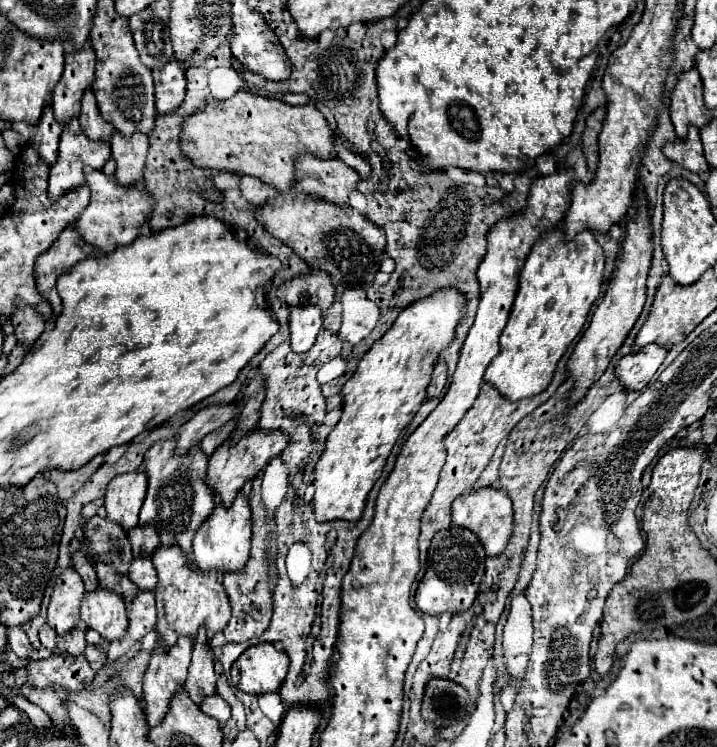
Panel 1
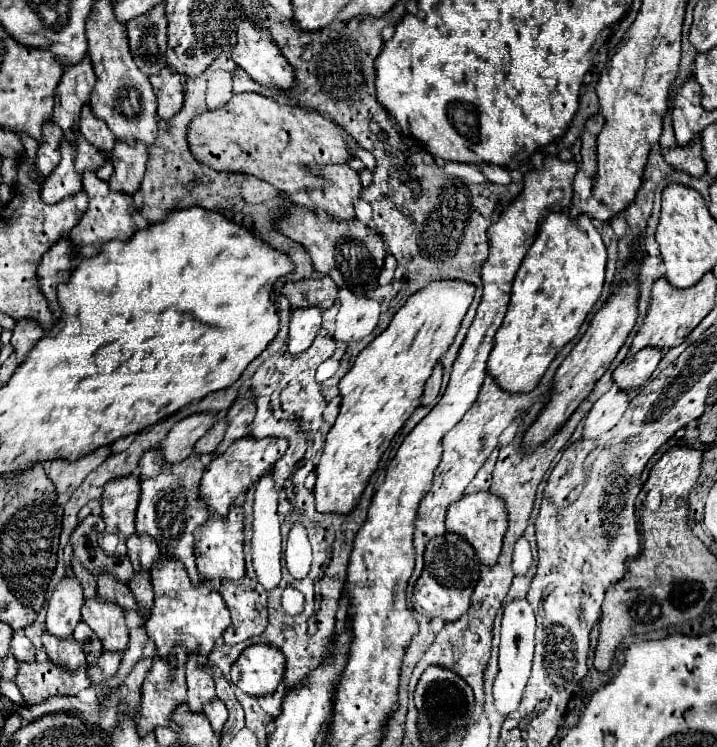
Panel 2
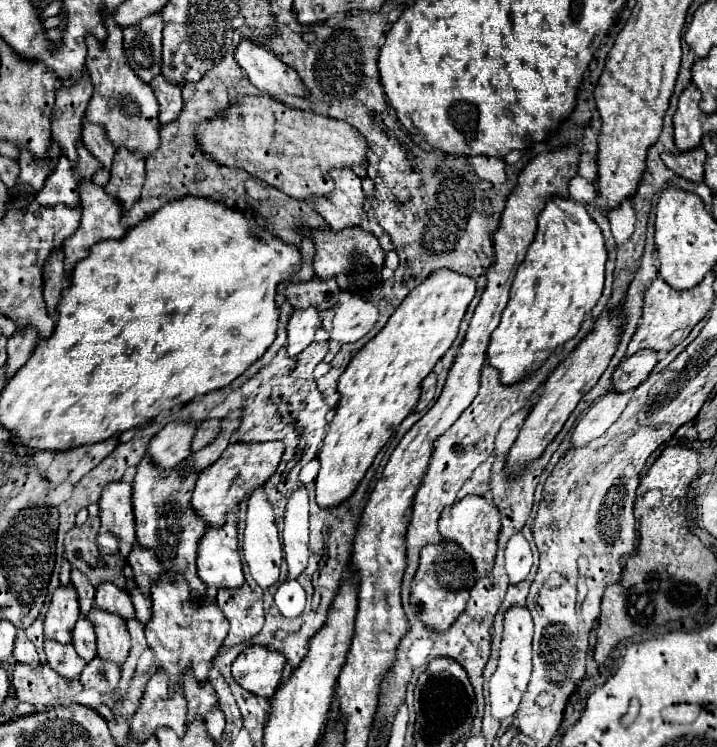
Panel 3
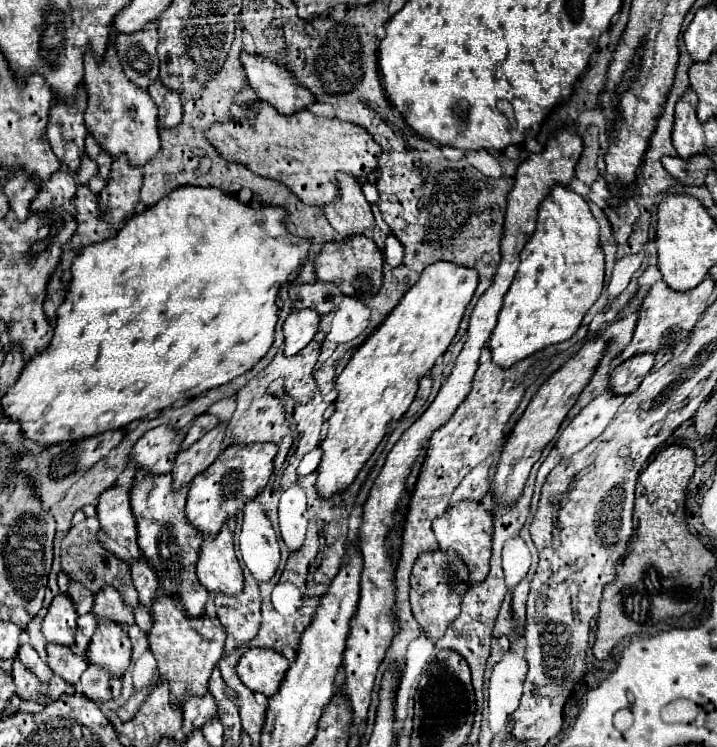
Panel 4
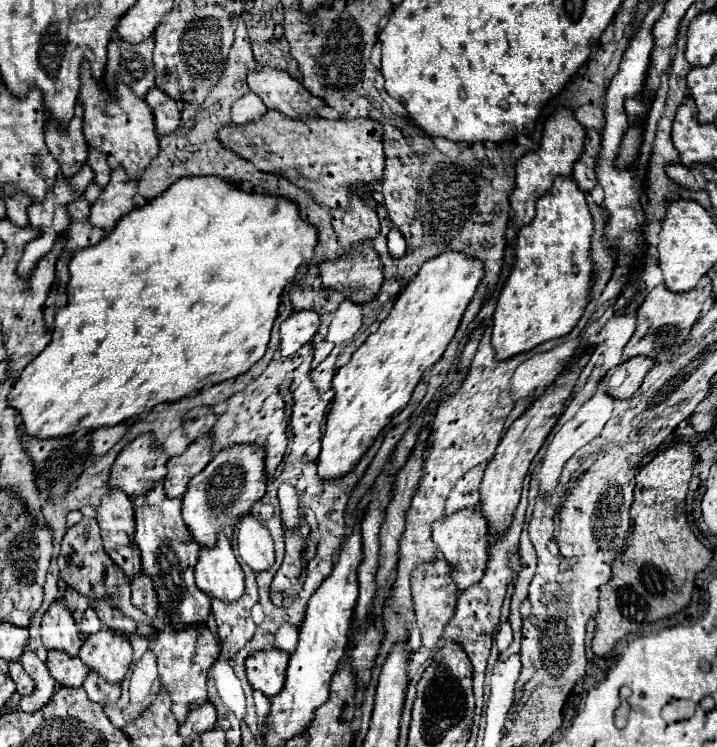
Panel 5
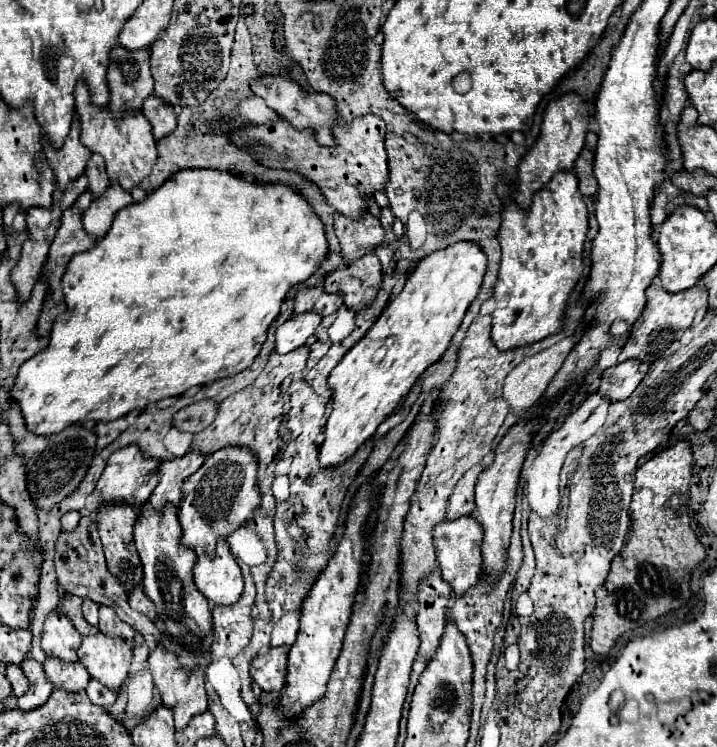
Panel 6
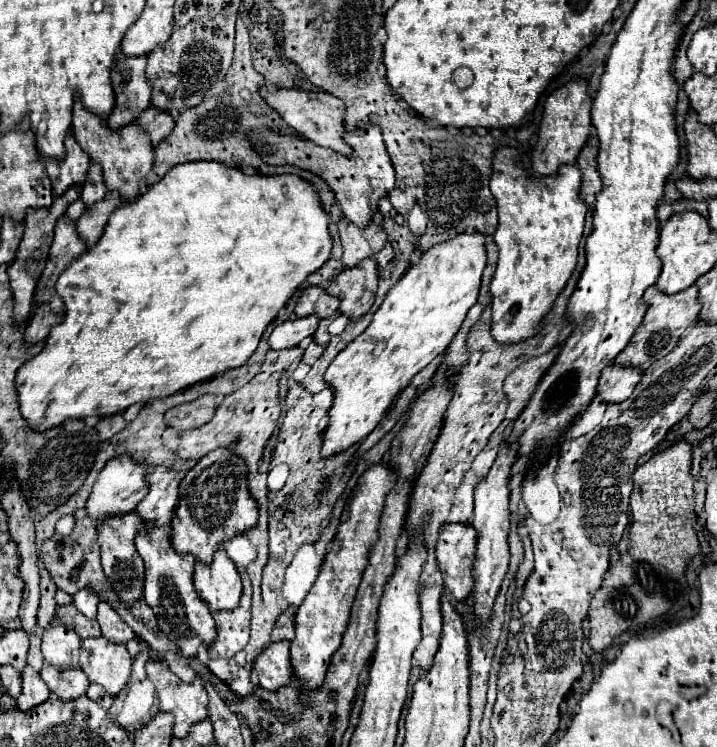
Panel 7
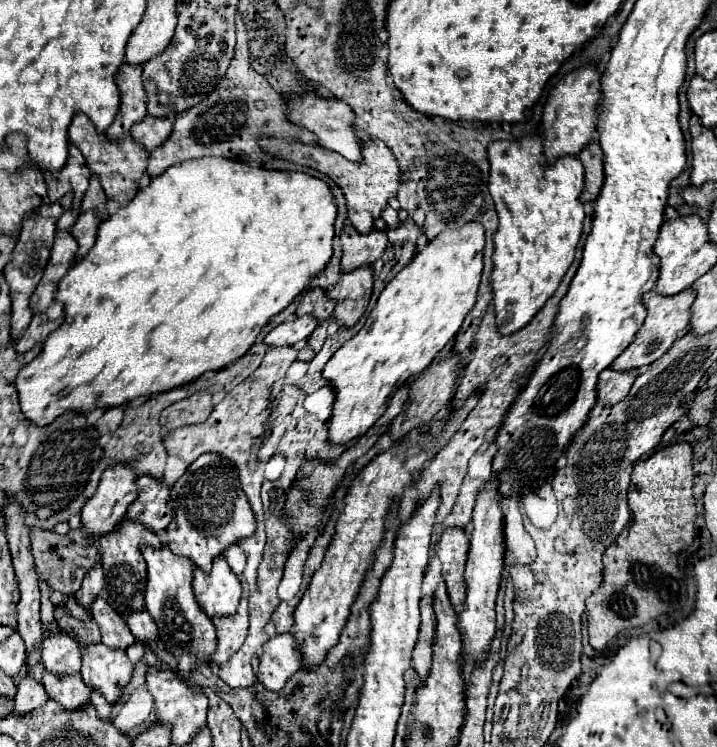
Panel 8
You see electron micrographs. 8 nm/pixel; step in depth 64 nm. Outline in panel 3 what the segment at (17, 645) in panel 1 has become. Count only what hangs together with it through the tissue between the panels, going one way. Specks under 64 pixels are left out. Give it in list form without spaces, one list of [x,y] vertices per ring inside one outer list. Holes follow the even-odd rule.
[[[18,632],[16,642],[14,642],[14,658],[20,660],[20,662],[24,662],[24,664],[28,664],[28,666],[32,666],[32,668],[40,666],[36,646],[22,632]]]

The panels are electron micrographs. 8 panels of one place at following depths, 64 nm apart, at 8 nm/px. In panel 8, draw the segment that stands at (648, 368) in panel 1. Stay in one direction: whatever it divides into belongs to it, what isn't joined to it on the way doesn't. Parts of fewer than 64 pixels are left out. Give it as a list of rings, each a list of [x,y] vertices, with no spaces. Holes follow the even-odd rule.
[[[606,368],[598,380],[598,404],[614,406],[620,400],[624,400],[636,378],[638,378],[638,370],[616,372],[612,368]]]

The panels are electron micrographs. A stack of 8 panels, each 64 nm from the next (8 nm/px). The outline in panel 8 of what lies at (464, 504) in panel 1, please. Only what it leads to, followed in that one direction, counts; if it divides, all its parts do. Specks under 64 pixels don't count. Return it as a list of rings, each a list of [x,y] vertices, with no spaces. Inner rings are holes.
[[[446,528],[442,532],[436,554],[442,562],[442,576],[452,606],[460,606],[466,598],[464,566],[468,560],[468,550],[470,550],[470,538],[466,536],[464,528]]]

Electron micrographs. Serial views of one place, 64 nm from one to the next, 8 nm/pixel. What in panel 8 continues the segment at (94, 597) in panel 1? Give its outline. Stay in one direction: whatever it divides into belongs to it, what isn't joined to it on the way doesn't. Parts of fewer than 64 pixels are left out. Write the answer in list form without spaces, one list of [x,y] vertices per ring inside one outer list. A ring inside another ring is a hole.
[[[102,642],[86,644],[82,646],[82,678],[114,704],[132,678],[132,664],[120,648],[108,648]]]

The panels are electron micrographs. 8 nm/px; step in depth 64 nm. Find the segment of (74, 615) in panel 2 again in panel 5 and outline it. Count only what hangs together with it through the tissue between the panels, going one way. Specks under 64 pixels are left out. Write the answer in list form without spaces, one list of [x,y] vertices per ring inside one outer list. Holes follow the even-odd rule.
[[[56,600],[48,612],[44,614],[44,628],[42,628],[42,642],[46,650],[62,650],[70,656],[76,656],[82,640],[80,630],[72,618],[72,610],[64,604],[64,600]]]

